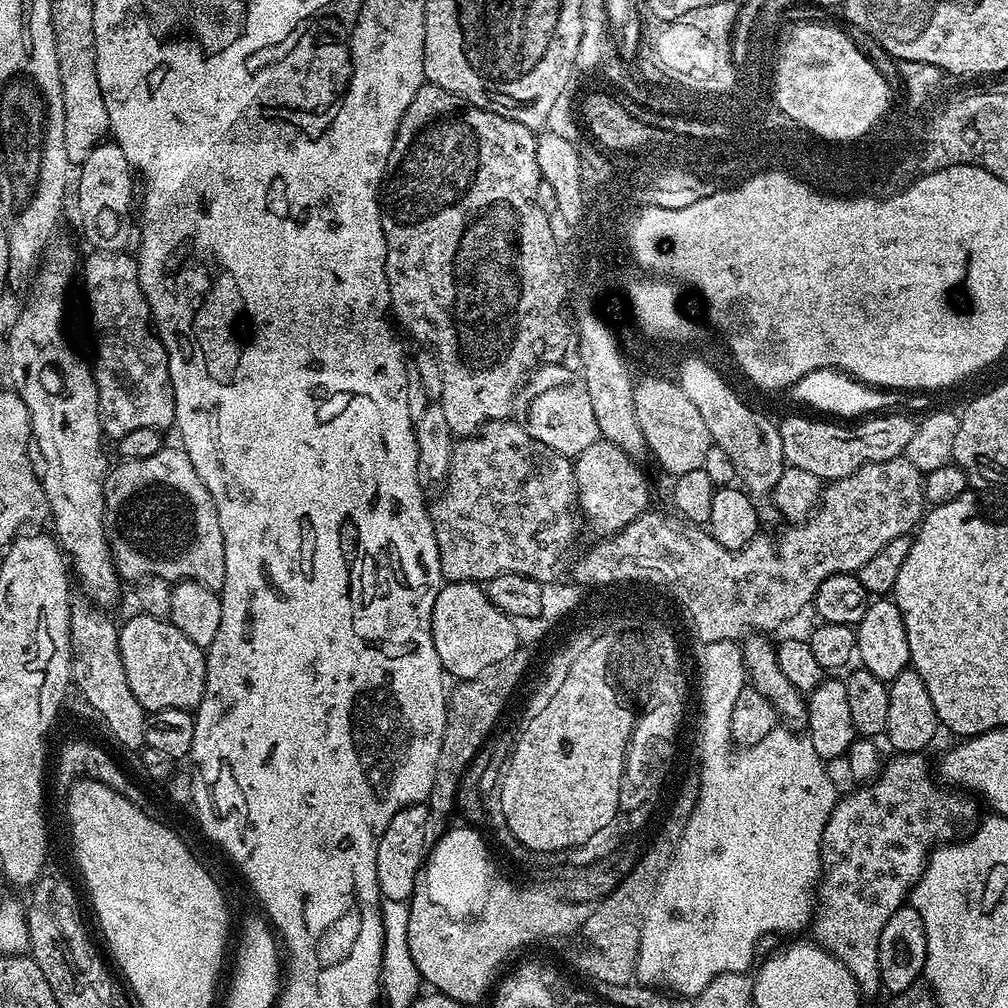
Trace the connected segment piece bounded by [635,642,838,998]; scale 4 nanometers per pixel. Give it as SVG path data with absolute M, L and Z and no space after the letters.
M725 642L718 645L707 645L702 662L704 665L704 700L706 731L704 733L704 765L698 769L700 777L700 797L696 803L694 814L690 814L684 821L684 829L677 842L677 852L674 854L673 864L664 878L664 888L661 888L660 896L656 896L654 902L648 907L646 918L642 922L642 938L640 949L636 959L635 979L645 986L652 986L652 958L680 958L680 974L678 974L678 986L686 990L686 998L694 998L714 978L718 978L724 972L749 971L752 964L752 955L756 952L756 943L763 936L771 932L794 932L804 924L807 925L814 915L814 893L818 888L820 878L820 847L822 846L822 830L830 818L838 799L836 784L832 776L827 772L825 761L814 754L814 746L803 735L797 734L791 727L778 726L762 738L762 742L749 744L737 750L734 747L732 731L730 730L730 714L734 710L734 698L738 698L740 691L746 687L746 673L744 670L744 655L739 643Z

